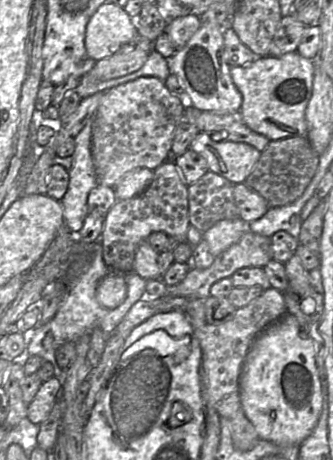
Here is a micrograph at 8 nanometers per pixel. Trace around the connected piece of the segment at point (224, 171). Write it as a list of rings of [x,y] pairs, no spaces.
[[[199,132],[189,148],[206,160],[210,172],[224,177],[233,185],[245,182],[261,155],[247,143],[214,141],[205,132]]]

